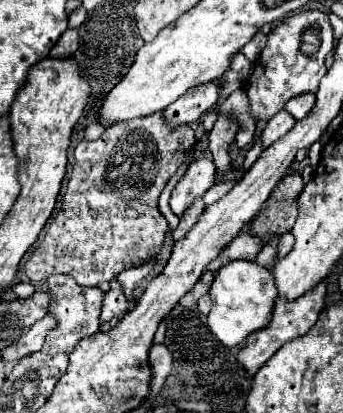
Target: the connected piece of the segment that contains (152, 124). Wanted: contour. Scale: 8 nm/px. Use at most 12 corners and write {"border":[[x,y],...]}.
{"border":[[163,112],[75,148],[25,264],[99,286],[159,252],[193,144]]}

